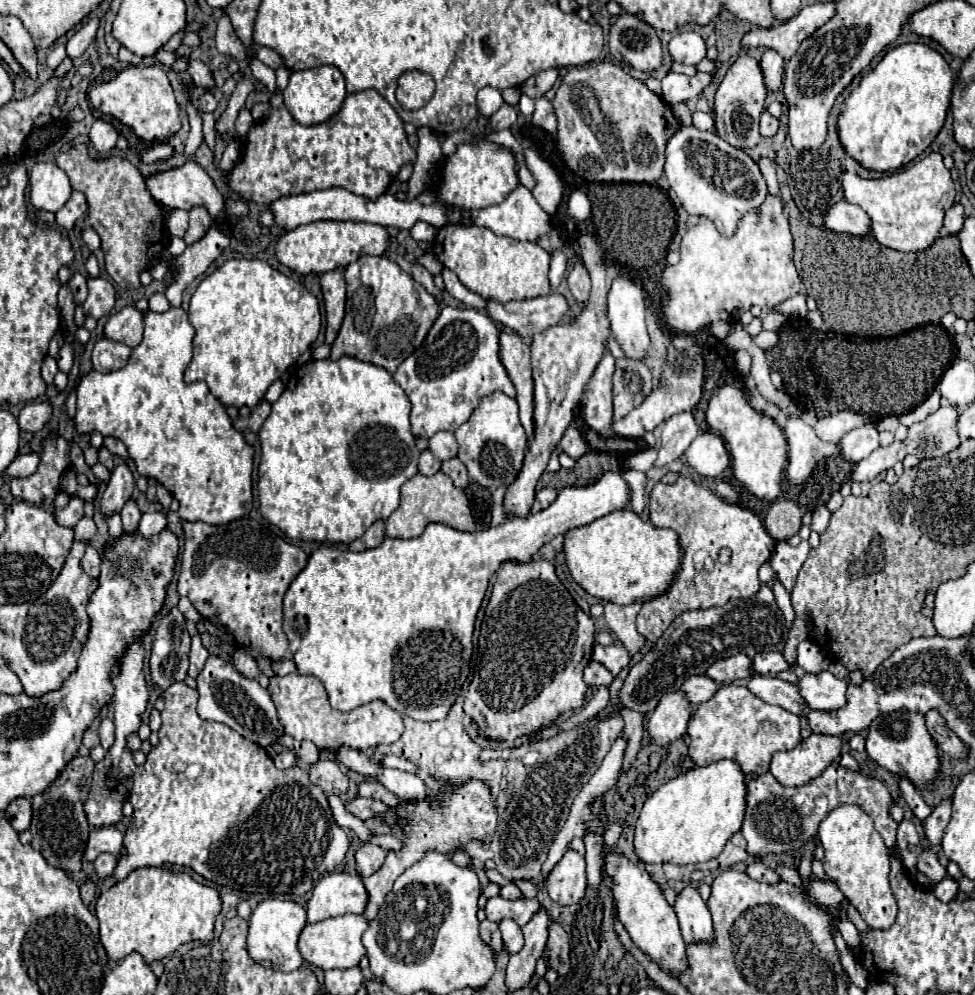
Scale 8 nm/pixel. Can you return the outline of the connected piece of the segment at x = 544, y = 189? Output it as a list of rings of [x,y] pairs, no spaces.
[[[528,148],[528,150],[524,150],[524,154],[526,154],[526,166],[536,178],[536,188],[532,190],[532,194],[546,214],[554,214],[562,200],[562,194],[564,194],[564,190],[560,186],[562,180],[556,174],[556,170],[546,160],[540,158],[540,154],[536,150]]]

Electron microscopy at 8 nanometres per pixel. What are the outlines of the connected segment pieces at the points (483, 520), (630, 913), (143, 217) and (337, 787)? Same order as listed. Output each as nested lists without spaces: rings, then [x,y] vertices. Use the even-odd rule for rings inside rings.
[[[470,482],[466,488],[464,488],[468,500],[470,500],[470,506],[474,510],[474,516],[476,516],[476,522],[480,528],[486,528],[490,522],[490,504],[492,504],[492,494],[488,488],[482,488],[480,484],[476,482]]]
[[[602,842],[602,872],[612,878],[614,906],[620,922],[628,930],[632,942],[646,952],[664,972],[682,972],[686,968],[686,944],[682,940],[674,908],[666,902],[658,884],[650,878],[644,866],[630,862],[622,852],[608,848]]]
[[[76,144],[70,150],[62,152],[56,158],[56,164],[68,174],[72,188],[82,192],[88,200],[88,222],[102,240],[106,272],[120,288],[134,290],[136,286],[140,286],[140,274],[144,270],[150,270],[154,262],[162,260],[162,256],[170,244],[170,232],[164,222],[162,204],[144,202],[144,182],[142,182],[142,178],[134,176],[134,164],[124,156],[108,156],[108,158],[96,160],[96,158],[90,158],[90,150],[86,144]]]
[[[318,760],[314,766],[310,766],[310,780],[326,794],[340,796],[348,792],[348,774],[334,760]]]

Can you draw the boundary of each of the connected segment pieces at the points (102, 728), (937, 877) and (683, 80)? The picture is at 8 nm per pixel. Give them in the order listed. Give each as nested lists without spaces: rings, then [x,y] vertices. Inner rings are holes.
[[[102,718],[98,724],[98,736],[102,742],[102,748],[108,750],[112,746],[112,736],[114,736],[114,728],[112,728],[112,720],[110,718]]]
[[[922,848],[922,852],[918,854],[918,860],[916,860],[916,866],[922,874],[926,874],[932,880],[932,884],[940,882],[946,876],[944,866],[940,864],[938,856],[930,848]]]
[[[670,72],[662,80],[662,98],[668,104],[684,102],[696,94],[700,94],[712,84],[712,76],[698,72],[696,76],[684,76],[684,74],[674,74]]]

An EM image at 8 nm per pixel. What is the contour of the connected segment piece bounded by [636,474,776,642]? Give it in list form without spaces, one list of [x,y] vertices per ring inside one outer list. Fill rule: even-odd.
[[[680,474],[674,484],[654,486],[650,494],[650,522],[654,528],[674,530],[684,554],[668,590],[642,602],[636,624],[638,632],[646,640],[656,642],[682,612],[718,608],[732,598],[752,598],[760,590],[762,584],[758,570],[772,558],[776,542],[754,512],[720,500],[706,488],[698,488],[692,480]],[[722,548],[730,548],[732,552],[730,562],[726,564],[718,560]]]

